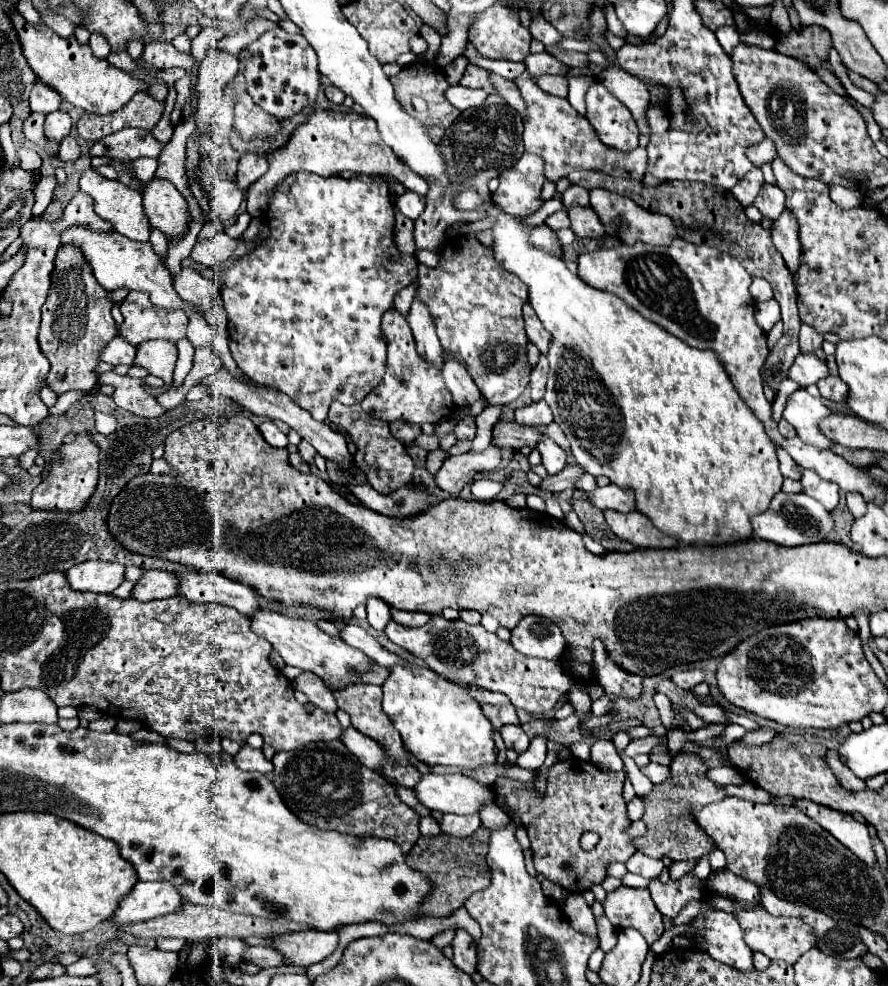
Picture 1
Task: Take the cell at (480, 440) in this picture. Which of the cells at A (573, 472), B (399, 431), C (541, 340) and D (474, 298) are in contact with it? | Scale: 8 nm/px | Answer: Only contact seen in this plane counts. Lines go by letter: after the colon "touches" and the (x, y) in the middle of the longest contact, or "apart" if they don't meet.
A: apart
B: apart
C: apart
D: touches (495, 404)

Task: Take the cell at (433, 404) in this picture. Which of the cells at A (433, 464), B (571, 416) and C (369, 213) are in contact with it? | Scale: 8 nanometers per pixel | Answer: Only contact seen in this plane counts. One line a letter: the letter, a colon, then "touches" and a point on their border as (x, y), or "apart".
A: apart
B: apart
C: touches (386, 354)

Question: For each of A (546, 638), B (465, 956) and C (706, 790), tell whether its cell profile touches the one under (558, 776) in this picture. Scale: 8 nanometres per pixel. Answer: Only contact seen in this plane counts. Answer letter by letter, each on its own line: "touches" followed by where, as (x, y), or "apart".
A: apart
B: apart
C: touches (633, 845)

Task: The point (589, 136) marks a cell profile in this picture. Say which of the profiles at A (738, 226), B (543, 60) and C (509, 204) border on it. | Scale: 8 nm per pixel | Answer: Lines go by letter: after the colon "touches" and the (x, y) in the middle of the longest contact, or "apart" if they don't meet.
A: touches (604, 173)
B: touches (530, 73)
C: touches (542, 161)

